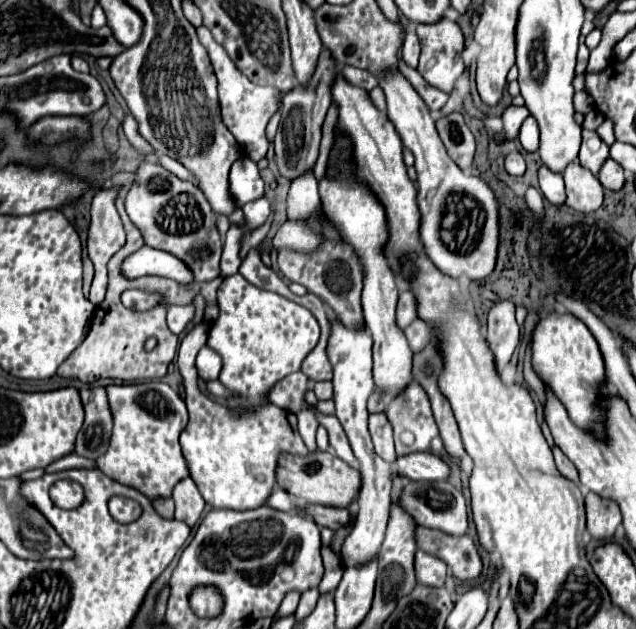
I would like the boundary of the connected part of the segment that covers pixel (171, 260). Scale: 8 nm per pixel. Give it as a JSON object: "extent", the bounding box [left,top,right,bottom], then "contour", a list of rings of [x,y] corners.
{"extent":[123,247,193,285],"contour":[[[143,247],[135,251],[127,261],[123,263],[123,275],[125,277],[141,277],[141,275],[155,275],[169,277],[181,285],[193,283],[193,273],[183,261],[167,251]]]}

